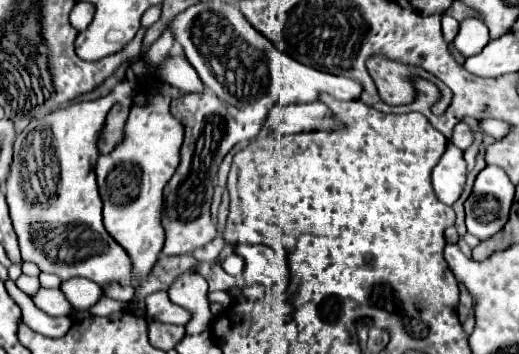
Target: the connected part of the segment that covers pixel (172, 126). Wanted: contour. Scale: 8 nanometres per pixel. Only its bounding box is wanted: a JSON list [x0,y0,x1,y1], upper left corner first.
[94,77,184,277]

